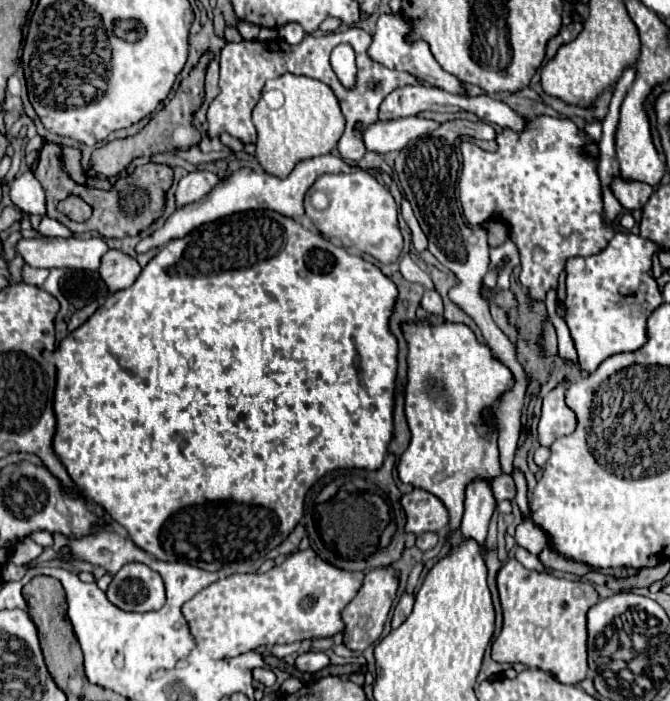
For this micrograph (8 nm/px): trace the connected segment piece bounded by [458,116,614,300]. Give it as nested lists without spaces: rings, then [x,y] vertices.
[[[534,116],[524,120],[526,132],[510,132],[510,128],[502,128],[502,132],[498,132],[496,152],[484,152],[469,141],[461,143],[464,170],[460,176],[458,198],[462,204],[462,216],[470,226],[480,226],[490,218],[500,218],[508,226],[510,240],[520,252],[520,282],[530,290],[532,298],[544,300],[546,292],[556,288],[566,258],[598,254],[602,248],[606,248],[614,234],[612,228],[604,224],[602,216],[598,160],[586,150],[586,146],[594,144],[594,140],[590,140],[590,136],[586,136],[586,132],[582,132],[568,118]]]

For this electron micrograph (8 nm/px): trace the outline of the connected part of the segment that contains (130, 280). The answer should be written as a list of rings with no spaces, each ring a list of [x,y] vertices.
[[[108,250],[106,256],[102,256],[102,264],[100,264],[100,276],[106,282],[110,292],[128,288],[136,282],[138,274],[140,274],[140,264],[136,262],[136,258],[128,256],[122,250]]]

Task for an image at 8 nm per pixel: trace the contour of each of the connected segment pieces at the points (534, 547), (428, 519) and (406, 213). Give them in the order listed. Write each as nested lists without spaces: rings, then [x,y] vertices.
[[[524,516],[522,522],[516,526],[516,544],[526,548],[530,554],[538,554],[548,542],[546,542],[546,534],[532,522],[530,516]]]
[[[412,490],[402,496],[402,506],[406,512],[406,532],[438,532],[448,526],[446,506],[426,490]]]
[[[403,195],[400,208],[402,208],[402,216],[404,216],[404,220],[408,222],[408,228],[412,230],[412,244],[414,244],[414,248],[416,248],[418,252],[426,250],[426,234],[422,232],[422,228],[420,228],[418,220],[416,220],[416,216],[414,216],[412,208],[410,208],[410,202],[408,202]]]

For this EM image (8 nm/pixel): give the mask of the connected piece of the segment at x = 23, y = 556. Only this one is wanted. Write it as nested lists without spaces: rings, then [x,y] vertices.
[[[22,538],[16,542],[16,546],[12,546],[8,560],[14,564],[32,564],[42,552],[44,548],[40,548],[36,542],[32,542],[30,538]]]

